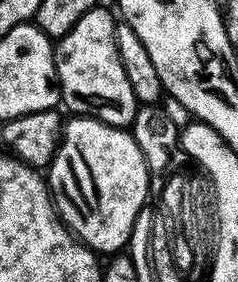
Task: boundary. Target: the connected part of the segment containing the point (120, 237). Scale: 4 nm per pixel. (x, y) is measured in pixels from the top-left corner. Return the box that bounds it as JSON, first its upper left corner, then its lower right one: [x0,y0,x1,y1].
[47,118,151,251]

